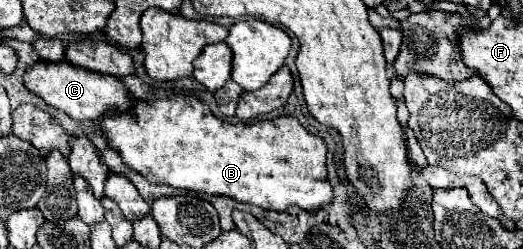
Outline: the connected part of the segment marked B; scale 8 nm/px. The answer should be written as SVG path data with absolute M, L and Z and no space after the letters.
M177 95L163 101L137 101L133 113L113 113L101 119L109 145L123 157L123 163L139 171L149 183L171 185L187 191L225 195L241 203L259 205L269 211L285 211L297 205L305 211L321 209L333 199L333 187L327 181L325 155L327 145L321 137L311 135L295 117L261 119L253 123L231 125L211 113L211 109L189 95Z

